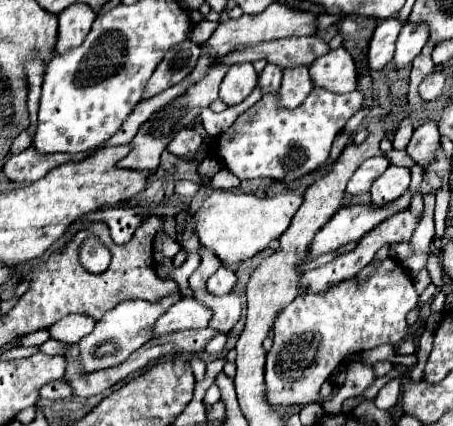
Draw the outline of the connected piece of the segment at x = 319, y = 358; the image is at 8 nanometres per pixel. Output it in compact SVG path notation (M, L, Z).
M397 259L381 261L369 281L357 289L353 279L347 279L325 295L295 297L273 325L275 341L265 365L267 401L277 407L319 401L323 381L351 351L367 351L383 343L399 345L407 335L407 313L417 305L413 281Z

